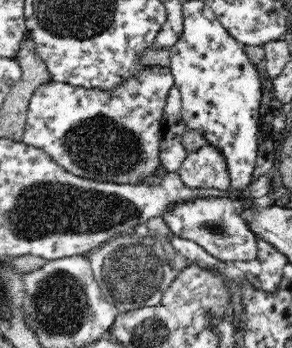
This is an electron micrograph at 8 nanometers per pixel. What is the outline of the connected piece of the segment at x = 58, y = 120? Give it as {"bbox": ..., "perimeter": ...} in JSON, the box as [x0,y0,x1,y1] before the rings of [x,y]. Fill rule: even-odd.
{"bbox":[23,65,174,184],"perimeter":[[[158,65],[147,67],[138,76],[126,78],[116,91],[93,90],[50,80],[32,94],[23,141],[44,149],[59,165],[76,176],[100,182],[142,184],[148,175],[162,167],[159,155],[162,117],[168,94],[174,86],[169,67]]]}

